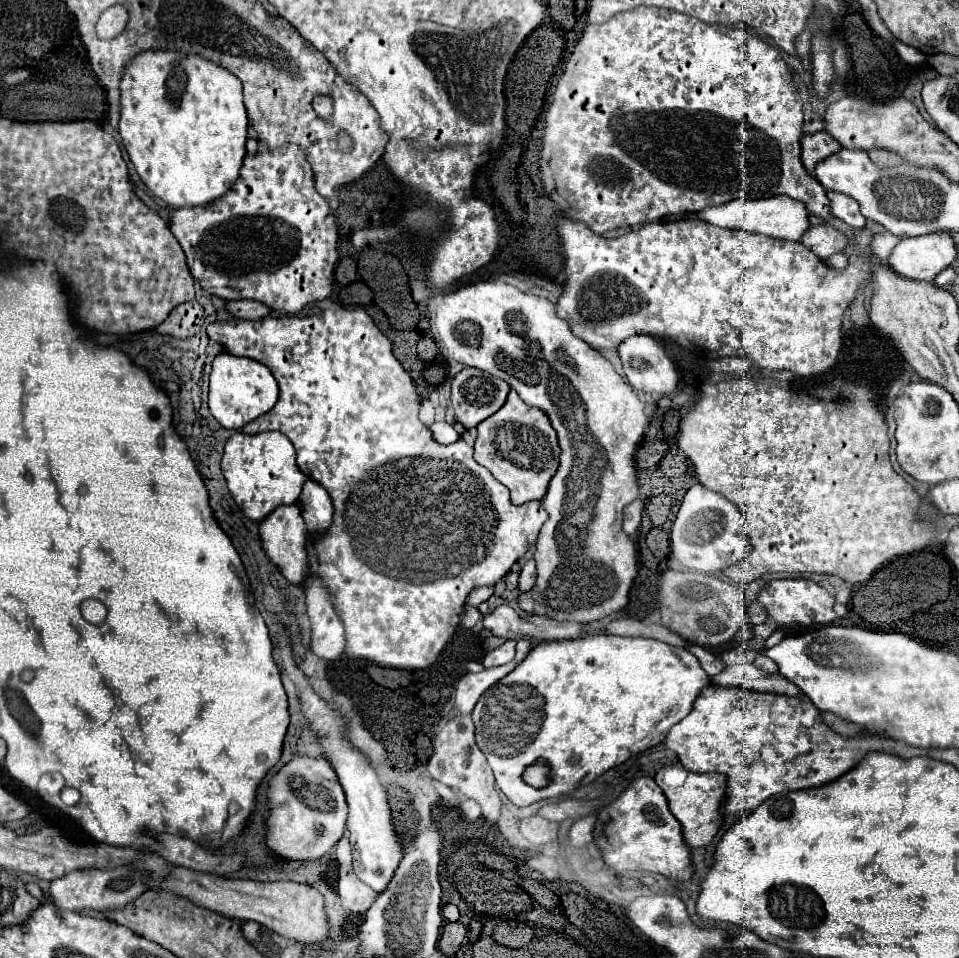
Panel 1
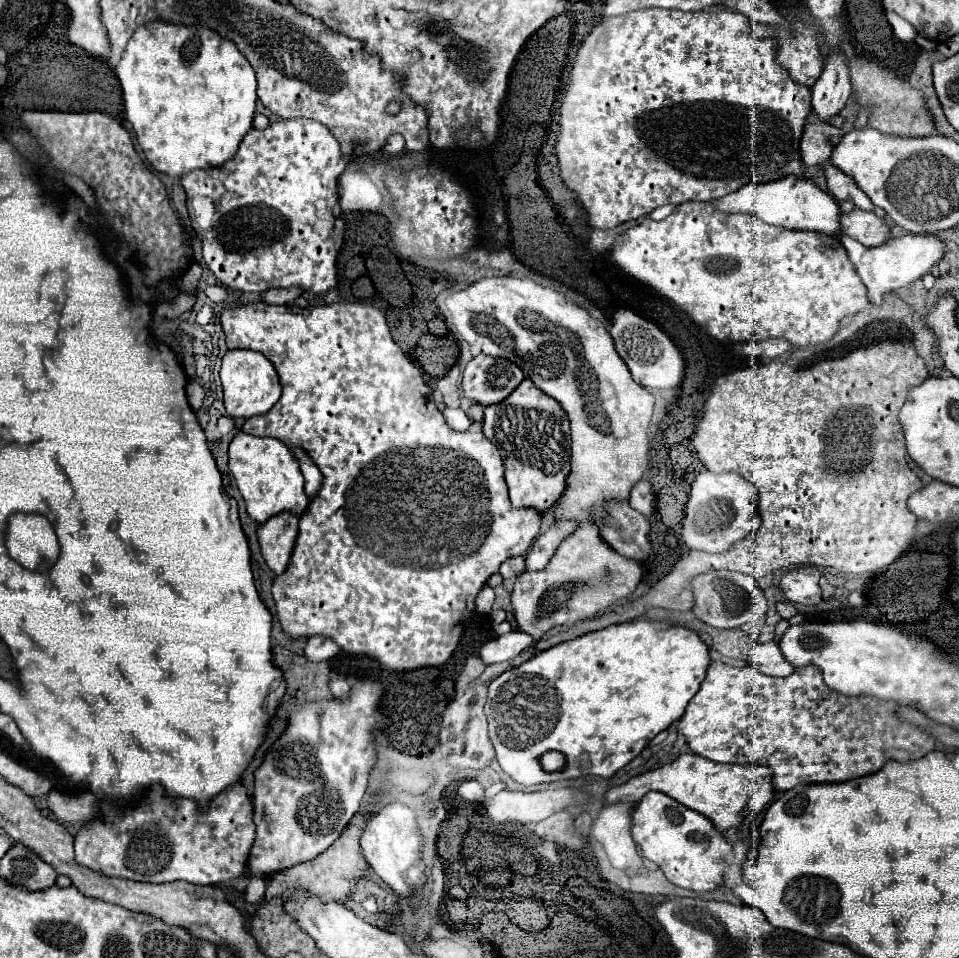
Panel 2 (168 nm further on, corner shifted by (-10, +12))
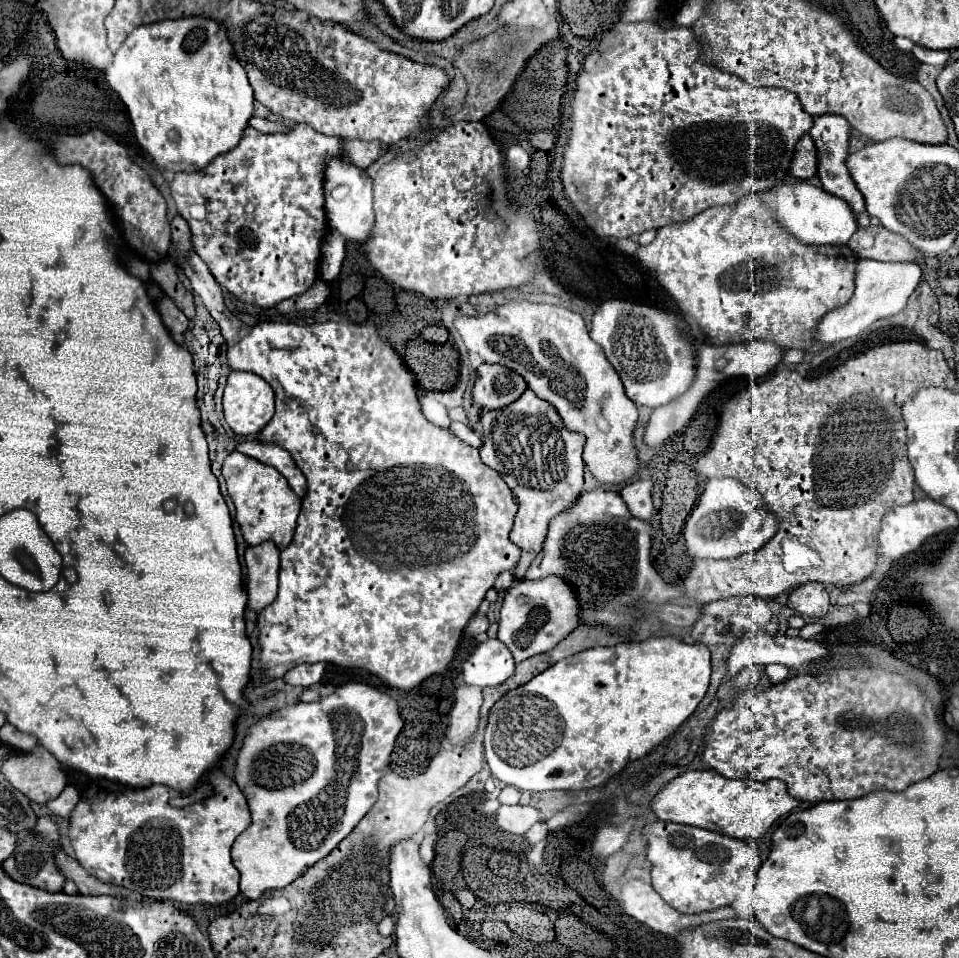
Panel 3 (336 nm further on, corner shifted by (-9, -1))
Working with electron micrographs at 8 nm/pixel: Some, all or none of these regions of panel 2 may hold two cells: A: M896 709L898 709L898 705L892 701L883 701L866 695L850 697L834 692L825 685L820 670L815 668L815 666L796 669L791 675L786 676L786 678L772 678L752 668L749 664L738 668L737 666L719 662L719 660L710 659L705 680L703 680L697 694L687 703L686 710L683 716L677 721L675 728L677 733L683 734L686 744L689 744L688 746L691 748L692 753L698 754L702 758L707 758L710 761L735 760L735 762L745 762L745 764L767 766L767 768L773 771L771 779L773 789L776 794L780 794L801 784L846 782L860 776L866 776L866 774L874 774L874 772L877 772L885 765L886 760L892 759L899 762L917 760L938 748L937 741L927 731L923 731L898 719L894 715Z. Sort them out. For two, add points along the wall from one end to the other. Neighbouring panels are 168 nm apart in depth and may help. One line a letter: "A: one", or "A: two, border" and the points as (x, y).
A: one

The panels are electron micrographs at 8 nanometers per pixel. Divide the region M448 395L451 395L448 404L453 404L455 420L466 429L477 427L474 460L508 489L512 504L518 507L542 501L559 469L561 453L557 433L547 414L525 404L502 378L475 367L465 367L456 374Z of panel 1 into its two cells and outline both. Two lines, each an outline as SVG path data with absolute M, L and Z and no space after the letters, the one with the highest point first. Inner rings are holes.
M465 367L453 378L453 388L448 395L451 395L448 404L453 404L455 420L461 422L466 429L471 429L478 427L483 420L490 419L502 408L507 401L507 395L510 395L510 384L491 373L483 372L475 367Z
M510 389L502 408L478 424L474 460L508 489L511 502L516 507L543 500L551 479L559 469L560 453L557 433L547 414L525 404L513 389Z

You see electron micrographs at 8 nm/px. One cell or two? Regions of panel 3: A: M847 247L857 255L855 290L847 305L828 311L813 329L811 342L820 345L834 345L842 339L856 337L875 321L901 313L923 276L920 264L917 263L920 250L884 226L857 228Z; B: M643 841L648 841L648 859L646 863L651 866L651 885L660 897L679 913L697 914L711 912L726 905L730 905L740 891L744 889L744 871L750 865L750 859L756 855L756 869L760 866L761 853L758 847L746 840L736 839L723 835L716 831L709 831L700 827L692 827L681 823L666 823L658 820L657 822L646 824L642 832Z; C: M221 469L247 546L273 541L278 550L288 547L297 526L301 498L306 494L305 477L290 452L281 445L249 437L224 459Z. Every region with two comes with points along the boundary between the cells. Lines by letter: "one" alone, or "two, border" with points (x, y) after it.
A: two, border (857, 258), (887, 261), (916, 262)
B: one
C: two, border (236, 450), (272, 466), (300, 498)

